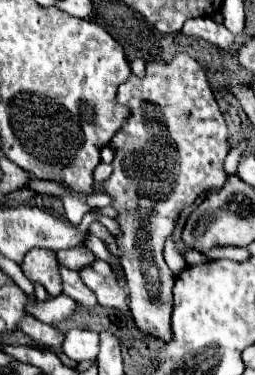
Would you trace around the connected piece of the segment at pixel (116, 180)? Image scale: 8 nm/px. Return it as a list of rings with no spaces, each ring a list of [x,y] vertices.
[[[177,54],[169,62],[161,58],[147,60],[145,64],[145,76],[131,74],[127,82],[119,86],[117,92],[117,104],[129,108],[129,116],[111,138],[111,150],[115,154],[111,166],[113,174],[93,188],[95,194],[107,194],[111,198],[111,208],[117,210],[115,222],[119,224],[117,246],[121,250],[119,262],[123,266],[129,294],[131,294],[131,316],[141,332],[153,334],[163,342],[171,340],[171,306],[173,306],[173,284],[175,276],[171,274],[165,258],[163,258],[163,246],[167,236],[171,236],[175,228],[175,220],[179,218],[181,210],[185,206],[191,206],[203,192],[217,190],[227,182],[225,172],[225,156],[231,150],[229,138],[229,126],[225,122],[225,116],[217,104],[215,90],[211,88],[207,74],[203,66],[193,60],[189,54]]]

